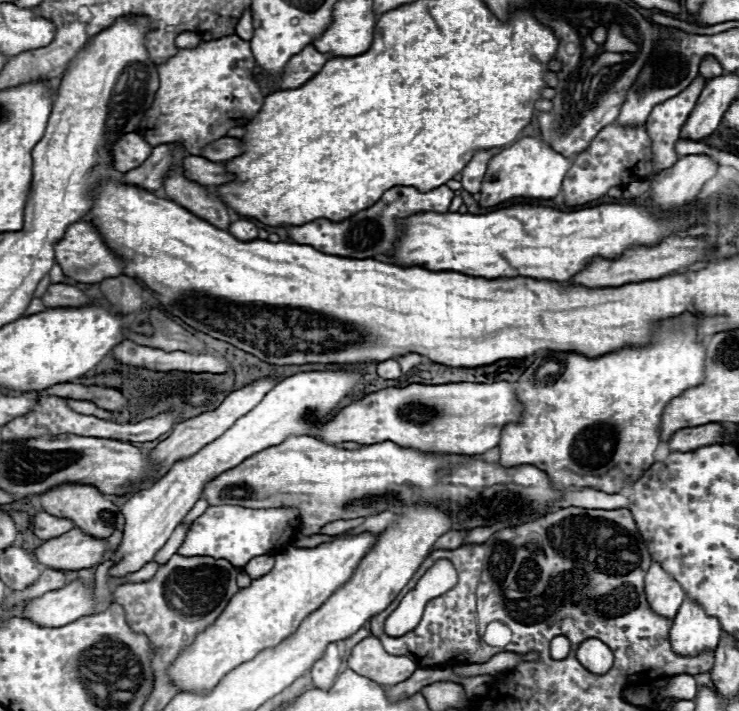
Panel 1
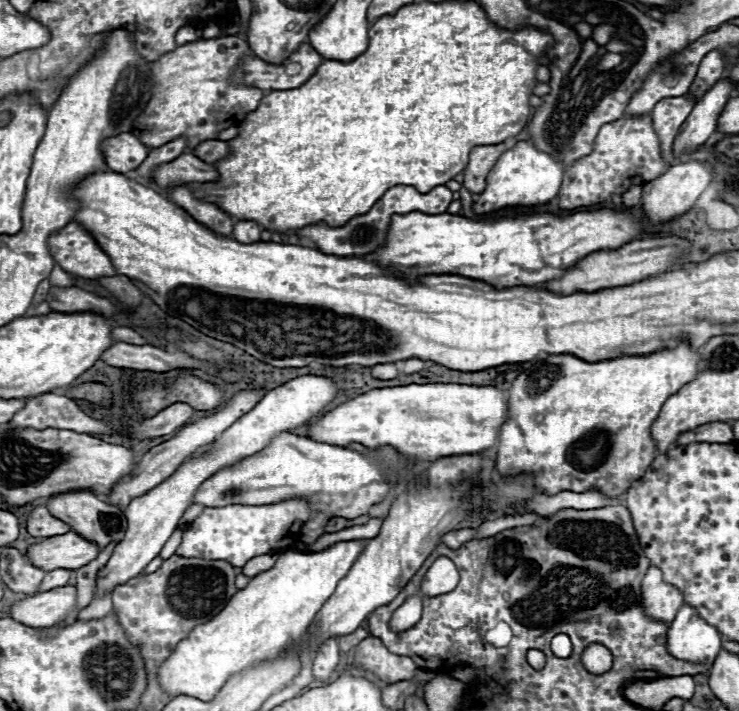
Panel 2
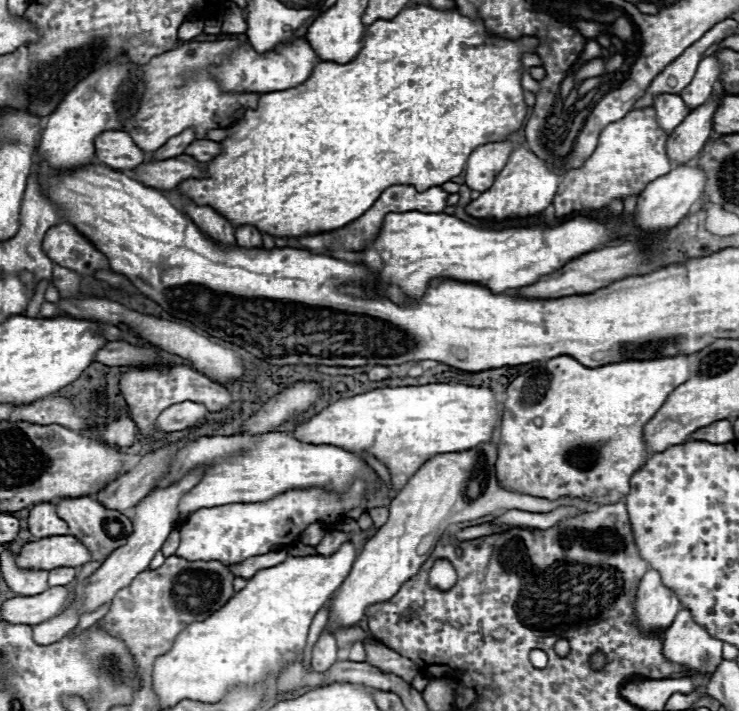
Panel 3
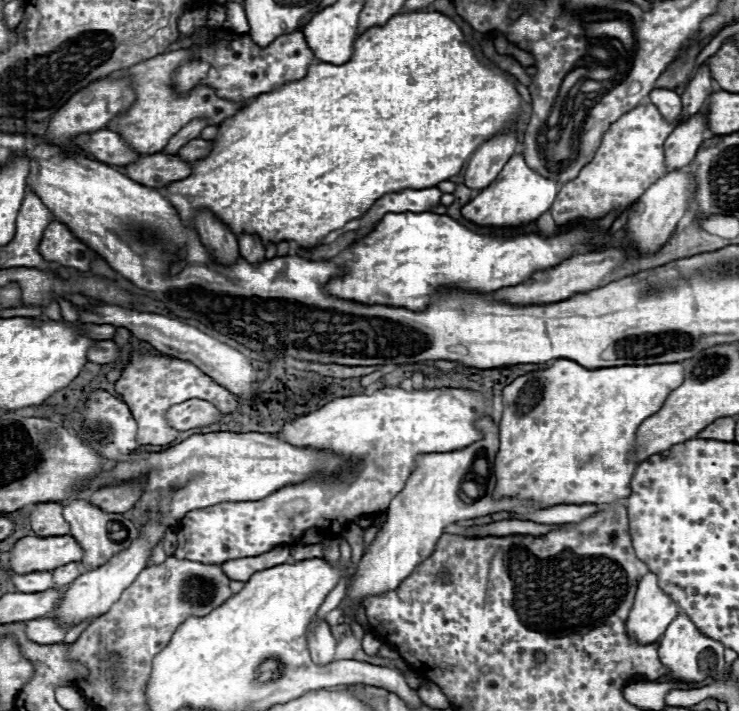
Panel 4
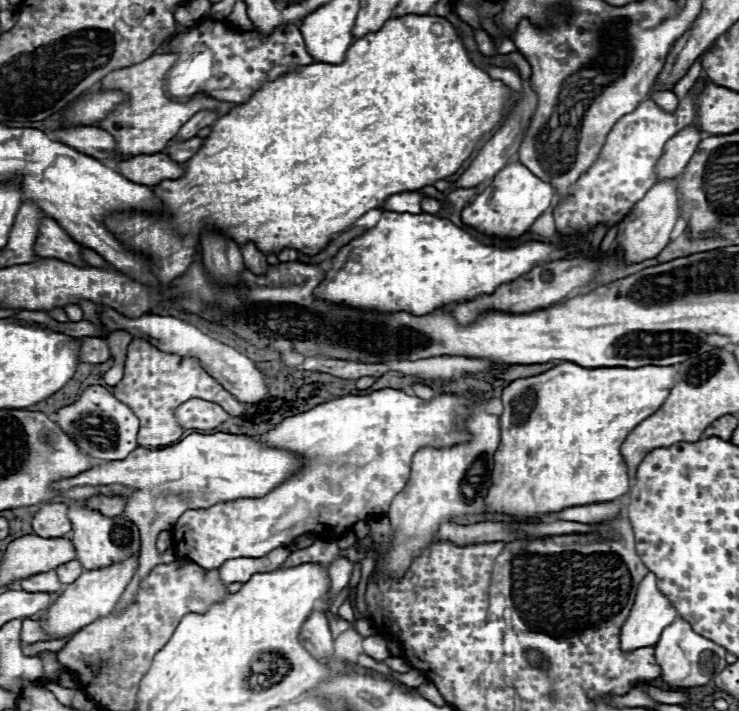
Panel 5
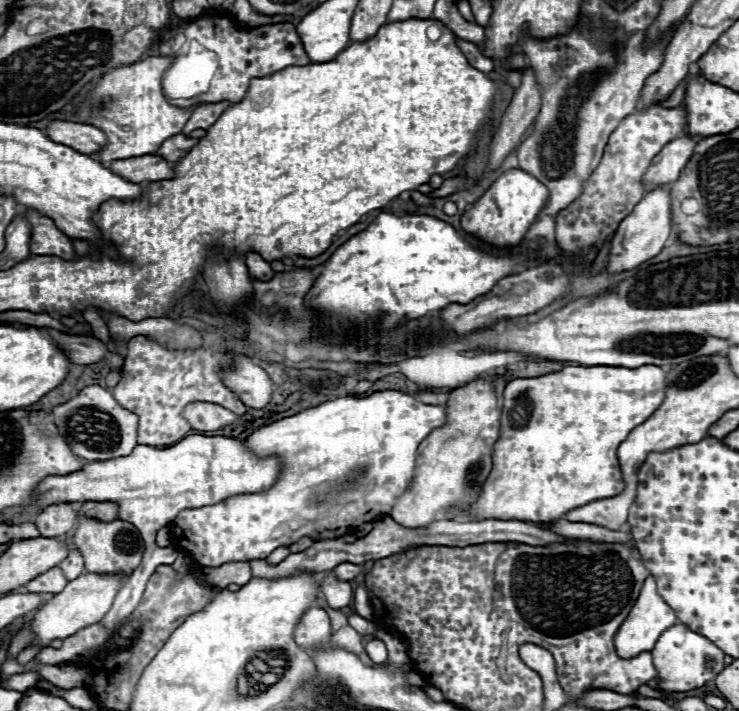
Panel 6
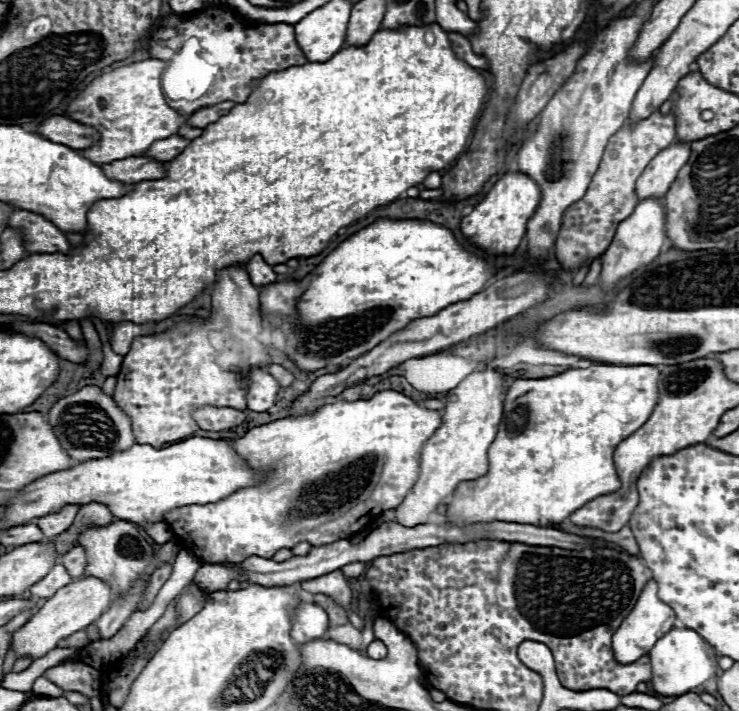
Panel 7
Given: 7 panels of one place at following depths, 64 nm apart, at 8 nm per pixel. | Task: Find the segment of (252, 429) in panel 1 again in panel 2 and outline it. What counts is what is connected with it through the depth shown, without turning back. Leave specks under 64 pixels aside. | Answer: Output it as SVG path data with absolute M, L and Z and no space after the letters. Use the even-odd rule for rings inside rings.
M314 374L296 376L288 382L284 382L282 386L270 390L250 412L246 412L242 418L238 418L218 440L214 440L212 448L206 454L194 456L188 462L180 464L176 468L176 472L170 478L166 478L162 484L158 484L150 492L134 498L124 508L124 514L128 518L128 528L126 528L124 540L116 544L116 550L112 552L108 564L98 572L94 592L96 594L102 590L112 592L116 586L126 584L130 578L136 578L148 566L148 562L160 554L162 546L168 542L172 532L178 528L180 518L184 516L186 508L192 504L194 494L204 480L208 480L218 470L232 466L232 464L240 462L242 458L260 452L264 446L268 446L274 440L274 436L282 434L282 432L292 432L292 430L302 432L304 428L308 428L308 424L314 422L310 418L320 416L324 412L324 408L338 396L340 390L342 390L340 382L326 378L326 376L314 376Z

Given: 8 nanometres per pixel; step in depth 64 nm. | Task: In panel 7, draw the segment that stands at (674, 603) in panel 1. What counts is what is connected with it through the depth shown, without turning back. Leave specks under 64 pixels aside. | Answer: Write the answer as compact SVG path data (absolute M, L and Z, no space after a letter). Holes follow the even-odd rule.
M648 580L636 606L632 608L632 612L626 616L626 620L620 624L620 628L612 636L612 650L616 660L622 664L630 664L638 660L640 656L648 654L650 648L656 644L656 640L662 638L670 628L674 628L674 620L676 620L674 610L656 596L656 582Z

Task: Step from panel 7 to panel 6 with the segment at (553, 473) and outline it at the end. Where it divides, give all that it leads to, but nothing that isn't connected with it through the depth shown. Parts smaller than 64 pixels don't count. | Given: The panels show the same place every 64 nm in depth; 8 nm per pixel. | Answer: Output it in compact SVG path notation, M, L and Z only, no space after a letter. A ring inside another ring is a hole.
M564 366L558 372L550 372L538 378L516 378L512 382L508 382L506 390L504 390L504 410L502 410L502 428L500 428L500 438L494 444L494 452L492 452L492 472L482 488L480 498L472 504L472 508L468 510L468 514L472 516L472 520L486 520L486 518L500 518L500 520L530 520L530 522L550 522L550 520L558 520L562 518L566 512L584 506L588 502L594 500L602 500L602 498L612 498L618 496L626 484L622 480L622 470L618 464L618 456L616 450L620 446L620 442L626 440L628 432L634 430L638 424L642 424L646 418L650 418L656 408L664 402L666 396L666 370L662 370L660 366L640 366L640 368L624 368L624 366Z

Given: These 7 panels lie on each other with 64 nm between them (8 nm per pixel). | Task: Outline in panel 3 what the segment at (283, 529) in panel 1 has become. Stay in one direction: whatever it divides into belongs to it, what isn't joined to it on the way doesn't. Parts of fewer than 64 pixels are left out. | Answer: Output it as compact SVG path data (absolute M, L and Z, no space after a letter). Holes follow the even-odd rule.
M298 490L284 492L268 502L258 504L226 504L218 508L200 508L196 510L182 526L180 526L180 546L176 556L186 560L218 560L226 566L240 564L246 558L268 554L270 550L296 542L292 536L300 536L300 532L318 520L330 522L326 516L326 508L318 504L318 490Z

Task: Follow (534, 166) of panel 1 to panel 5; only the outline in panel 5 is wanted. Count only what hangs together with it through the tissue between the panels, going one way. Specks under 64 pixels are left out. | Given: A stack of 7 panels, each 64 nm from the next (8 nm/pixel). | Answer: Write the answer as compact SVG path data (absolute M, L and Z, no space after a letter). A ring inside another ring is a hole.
M512 162L506 168L502 168L498 176L494 176L492 184L482 194L478 194L470 206L462 210L462 222L490 236L518 238L534 224L534 220L542 212L546 212L552 206L554 196L556 192L550 182L544 182L538 176L534 176L524 164Z

